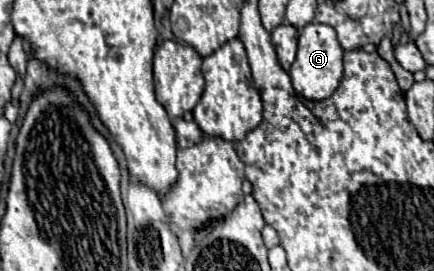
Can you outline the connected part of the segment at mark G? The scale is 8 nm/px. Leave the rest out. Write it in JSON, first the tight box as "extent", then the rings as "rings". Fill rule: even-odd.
{"extent":[289,23,343,101],"rings":[[[309,23],[299,31],[299,49],[297,49],[297,59],[291,65],[289,77],[293,81],[293,87],[299,95],[305,99],[321,101],[327,99],[335,93],[335,89],[341,83],[343,77],[343,47],[339,45],[337,33],[329,25],[321,23]]]}

